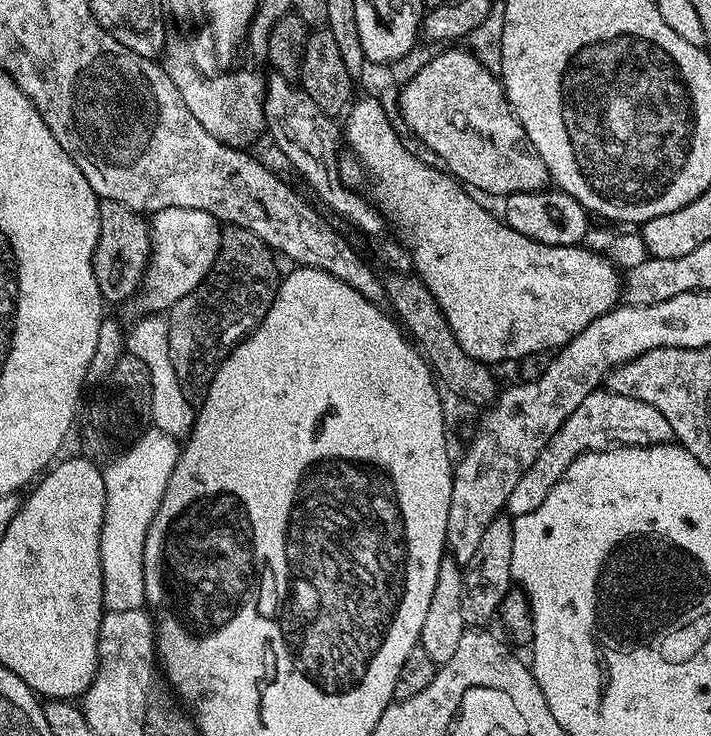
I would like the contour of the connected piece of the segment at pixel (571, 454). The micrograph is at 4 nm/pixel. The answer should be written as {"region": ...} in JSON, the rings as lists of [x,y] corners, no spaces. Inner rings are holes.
{"region":[[[597,390],[584,399],[582,406],[562,422],[562,426],[550,438],[548,445],[534,458],[534,466],[522,474],[518,486],[510,490],[510,498],[506,505],[509,517],[515,518],[530,510],[538,510],[546,494],[558,486],[558,478],[570,470],[570,462],[587,452],[602,452],[613,446],[631,446],[648,448],[651,444],[667,444],[673,439],[672,427],[666,418],[662,418],[662,410],[654,410],[650,402],[642,402],[636,396],[625,396],[623,392]]]}

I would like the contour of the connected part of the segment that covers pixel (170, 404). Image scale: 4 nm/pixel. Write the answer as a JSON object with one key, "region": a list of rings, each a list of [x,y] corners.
{"region":[[[144,314],[137,320],[140,321],[132,329],[127,329],[126,352],[127,355],[137,356],[139,360],[146,362],[150,370],[151,427],[177,438],[187,438],[192,435],[192,427],[196,424],[197,409],[184,391],[178,374],[174,374],[174,362],[170,362],[170,330],[167,319],[160,314]]]}

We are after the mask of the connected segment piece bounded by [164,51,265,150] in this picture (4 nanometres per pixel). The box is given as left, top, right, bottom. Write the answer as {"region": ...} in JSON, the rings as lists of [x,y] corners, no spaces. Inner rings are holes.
{"region":[[[169,51],[168,60],[164,65],[170,80],[174,82],[181,95],[186,108],[214,138],[223,144],[241,150],[249,147],[248,143],[259,132],[265,131],[264,127],[264,86],[265,81],[250,70],[232,70],[222,74],[210,74],[198,63],[188,60],[178,53]]]}

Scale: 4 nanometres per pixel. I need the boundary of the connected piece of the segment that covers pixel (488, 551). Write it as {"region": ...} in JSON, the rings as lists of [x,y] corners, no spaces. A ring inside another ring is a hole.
{"region":[[[507,515],[497,516],[490,526],[486,526],[486,535],[478,546],[478,554],[470,558],[463,569],[464,589],[462,590],[462,618],[465,625],[484,626],[487,620],[497,619],[506,594],[513,587],[514,581],[510,570],[510,558],[514,555],[514,530],[512,520]]]}

